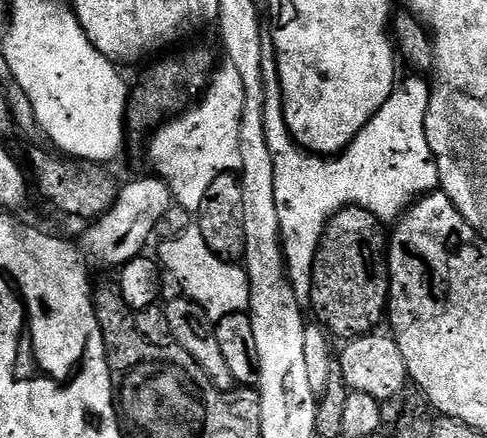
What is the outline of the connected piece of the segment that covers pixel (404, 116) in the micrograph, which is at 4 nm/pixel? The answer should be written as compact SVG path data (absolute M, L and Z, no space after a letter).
M268 33L262 37L262 77L266 145L270 145L270 157L274 157L274 189L284 262L297 296L308 297L312 294L314 257L329 219L346 207L361 207L374 213L381 223L392 225L413 203L440 187L438 165L430 153L430 141L426 141L430 83L424 77L401 78L386 105L374 113L356 140L340 154L325 157L298 146L288 131L276 50Z

